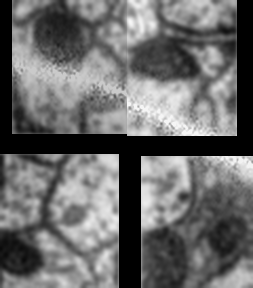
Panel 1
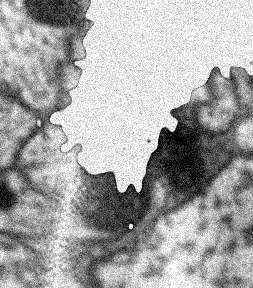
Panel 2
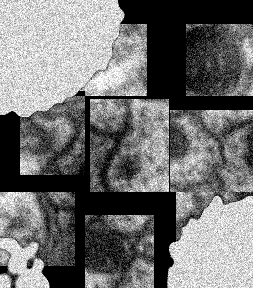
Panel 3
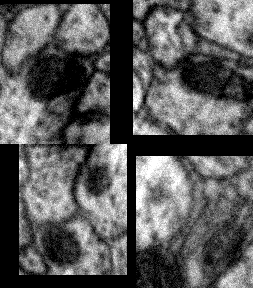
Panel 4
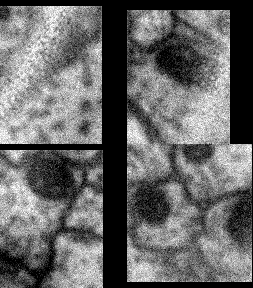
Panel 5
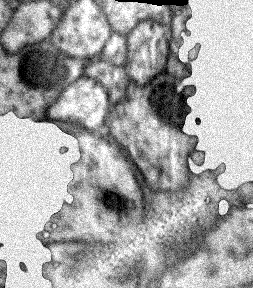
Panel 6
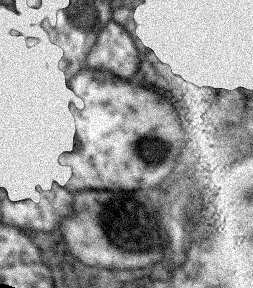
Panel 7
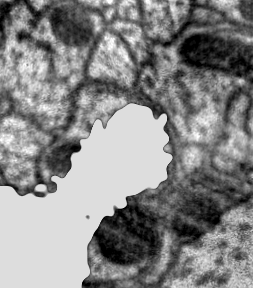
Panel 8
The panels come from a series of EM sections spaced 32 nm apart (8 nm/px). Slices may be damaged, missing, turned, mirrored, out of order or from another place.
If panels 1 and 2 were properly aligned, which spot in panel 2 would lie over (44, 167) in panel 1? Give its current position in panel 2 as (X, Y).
(30, 114)

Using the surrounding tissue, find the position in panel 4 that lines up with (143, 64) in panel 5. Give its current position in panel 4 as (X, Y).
(167, 84)

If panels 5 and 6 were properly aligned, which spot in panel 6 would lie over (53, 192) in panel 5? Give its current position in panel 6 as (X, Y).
(42, 82)

